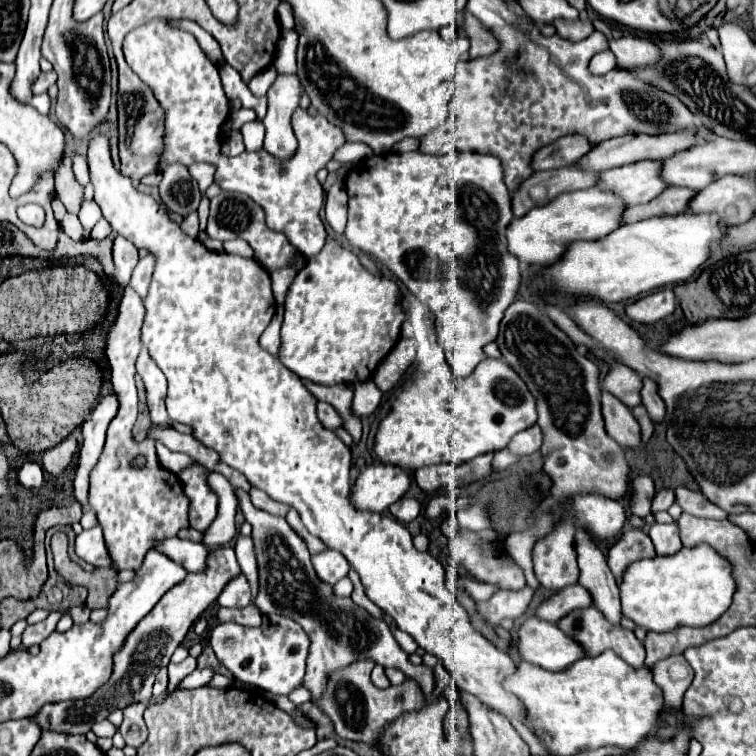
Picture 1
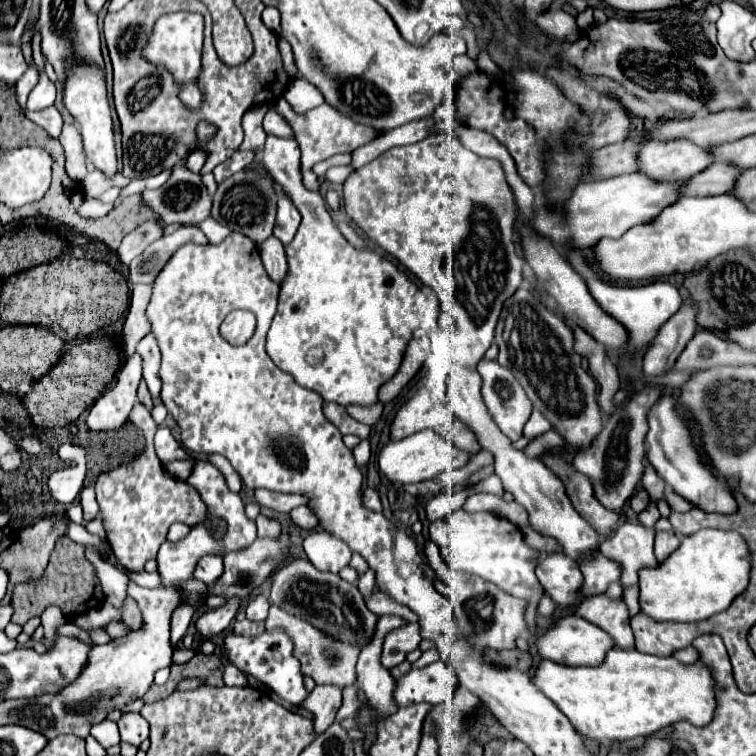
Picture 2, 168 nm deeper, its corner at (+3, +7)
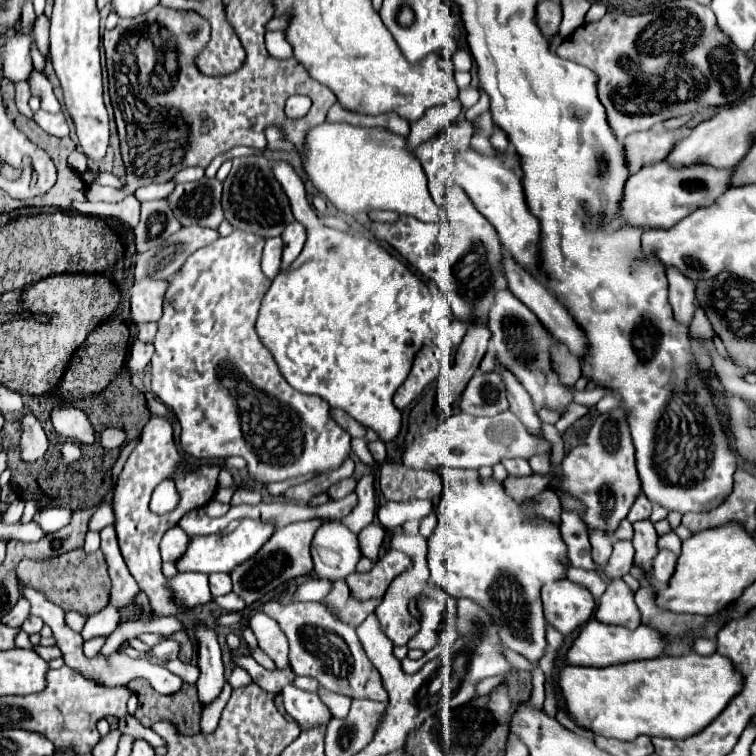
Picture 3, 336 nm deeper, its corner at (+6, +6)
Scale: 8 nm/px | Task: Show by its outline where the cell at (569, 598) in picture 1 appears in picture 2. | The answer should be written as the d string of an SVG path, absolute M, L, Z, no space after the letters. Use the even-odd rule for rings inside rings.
M595 553L595 561L579 561L579 569L583 573L581 595L593 597L607 591L609 583L619 579L619 565L615 561L607 561L601 553Z

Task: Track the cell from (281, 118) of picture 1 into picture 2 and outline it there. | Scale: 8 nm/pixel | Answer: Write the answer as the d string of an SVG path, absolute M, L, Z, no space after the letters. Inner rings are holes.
M267 135L261 163L283 185L283 191L291 197L303 217L295 239L285 247L289 273L281 283L279 307L267 333L267 355L281 371L291 373L299 385L321 393L325 401L333 401L339 405L371 405L377 401L379 385L383 385L383 381L389 381L399 369L403 351L411 339L413 329L423 317L427 299L417 289L417 285L391 261L375 251L359 251L347 243L347 239L333 223L325 207L325 199L319 193L307 191L303 187L299 177L299 157L299 143L293 137ZM311 349L317 351L315 357L307 357Z

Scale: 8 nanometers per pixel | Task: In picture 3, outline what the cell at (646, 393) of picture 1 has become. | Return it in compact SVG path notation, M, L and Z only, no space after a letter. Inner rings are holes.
M666 266L666 276L668 276L668 284L670 284L670 304L674 308L674 316L678 322L690 324L692 316L694 316L694 290L696 284L694 280L686 278L680 270L676 270L674 266Z

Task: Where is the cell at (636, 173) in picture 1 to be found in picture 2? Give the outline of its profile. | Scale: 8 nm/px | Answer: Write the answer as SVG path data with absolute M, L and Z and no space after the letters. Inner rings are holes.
M649 141L637 151L637 171L661 183L689 179L713 161L709 149L689 141Z

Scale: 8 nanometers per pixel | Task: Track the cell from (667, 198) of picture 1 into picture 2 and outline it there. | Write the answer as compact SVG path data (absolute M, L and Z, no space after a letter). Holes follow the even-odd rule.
M721 163L709 165L705 171L693 175L685 181L683 189L679 189L681 197L709 197L709 195L721 195L731 191L735 177L741 173L741 169L731 169Z

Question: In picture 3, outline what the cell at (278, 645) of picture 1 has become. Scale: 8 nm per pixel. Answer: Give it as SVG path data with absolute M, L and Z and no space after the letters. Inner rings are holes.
M292 684L286 686L282 692L286 712L298 722L300 730L310 730L318 726L326 726L332 720L332 712L328 706L318 698L314 692L304 692L294 688Z

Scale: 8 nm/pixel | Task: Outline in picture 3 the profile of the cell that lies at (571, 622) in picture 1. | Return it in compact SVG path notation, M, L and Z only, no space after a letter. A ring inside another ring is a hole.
M616 578L612 584L608 584L594 618L604 624L620 624L628 630L636 630L640 626L640 610L634 604L634 592L622 578Z

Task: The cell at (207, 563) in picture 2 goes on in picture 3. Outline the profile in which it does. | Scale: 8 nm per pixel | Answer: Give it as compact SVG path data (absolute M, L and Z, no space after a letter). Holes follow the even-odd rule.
M210 574L210 590L212 590L212 598L230 594L232 592L230 576L228 574Z

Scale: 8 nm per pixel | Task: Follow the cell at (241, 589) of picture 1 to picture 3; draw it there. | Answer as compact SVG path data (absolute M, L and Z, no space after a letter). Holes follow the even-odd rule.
M196 628L196 636L200 642L198 648L198 668L200 668L200 680L198 680L198 698L200 704L206 708L210 706L224 688L224 664L220 658L220 646L216 640L214 628Z

